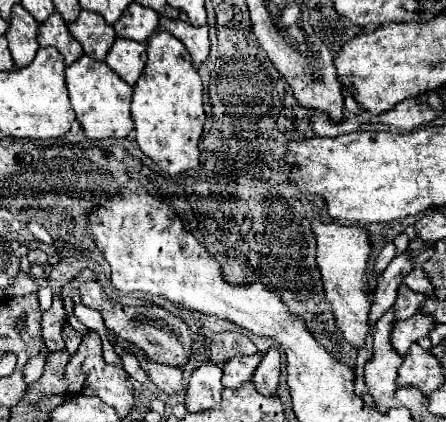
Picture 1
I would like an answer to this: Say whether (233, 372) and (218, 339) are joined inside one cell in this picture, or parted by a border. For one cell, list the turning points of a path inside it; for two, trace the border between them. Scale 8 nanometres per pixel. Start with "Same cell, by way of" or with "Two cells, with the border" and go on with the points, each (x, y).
Two cells, with the border (223, 366), (224, 364), (226, 364), (226, 362), (228, 362), (228, 360), (231, 360), (236, 356), (249, 356), (252, 354), (257, 354), (259, 351)

